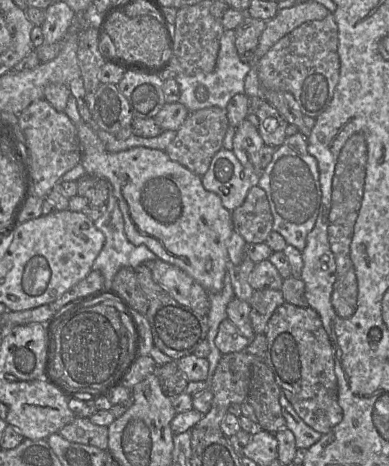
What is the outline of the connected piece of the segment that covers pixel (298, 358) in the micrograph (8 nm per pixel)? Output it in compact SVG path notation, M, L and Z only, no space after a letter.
M284 302L278 306L265 330L267 350L262 358L299 417L322 435L330 432L343 418L338 401L334 351L318 313L308 307Z

